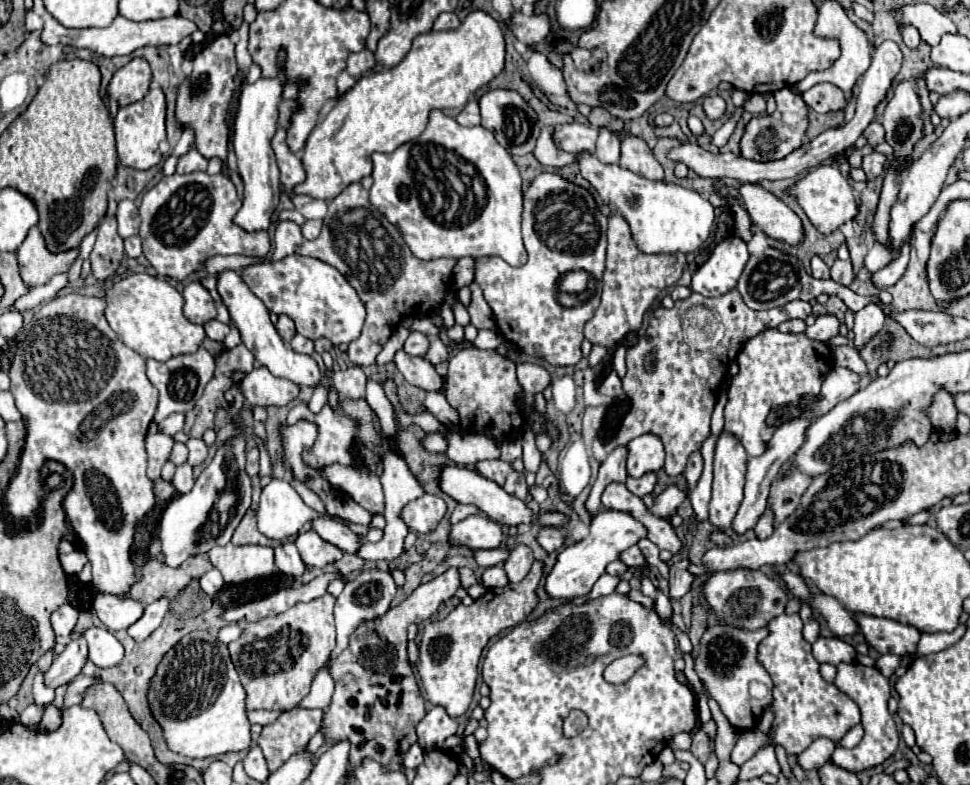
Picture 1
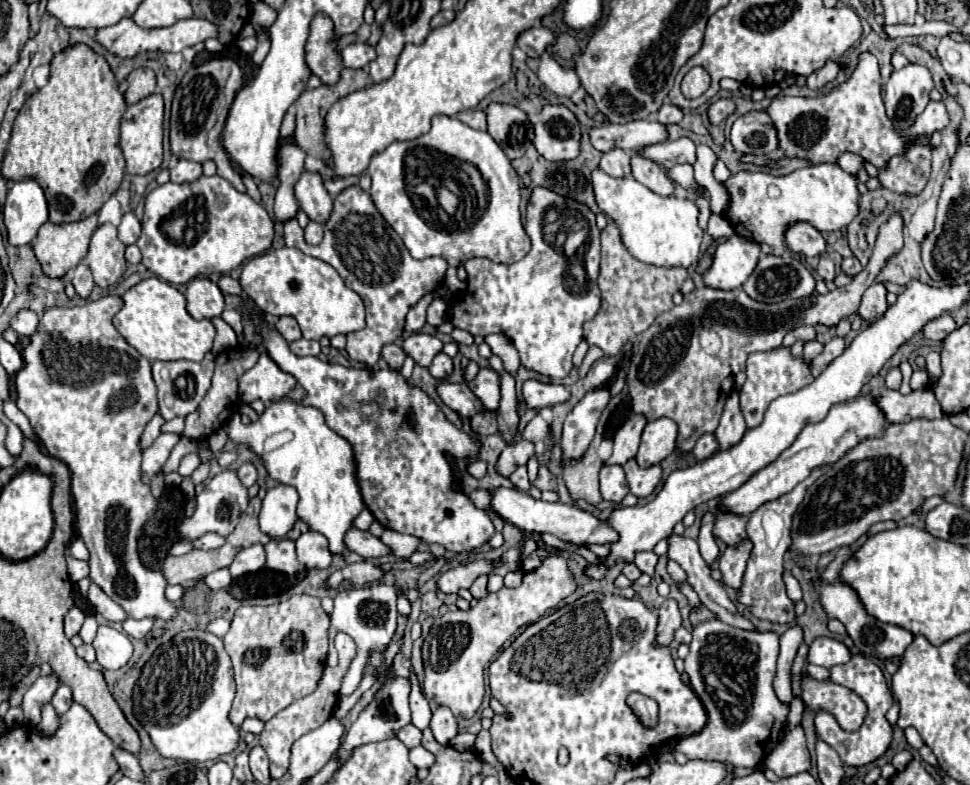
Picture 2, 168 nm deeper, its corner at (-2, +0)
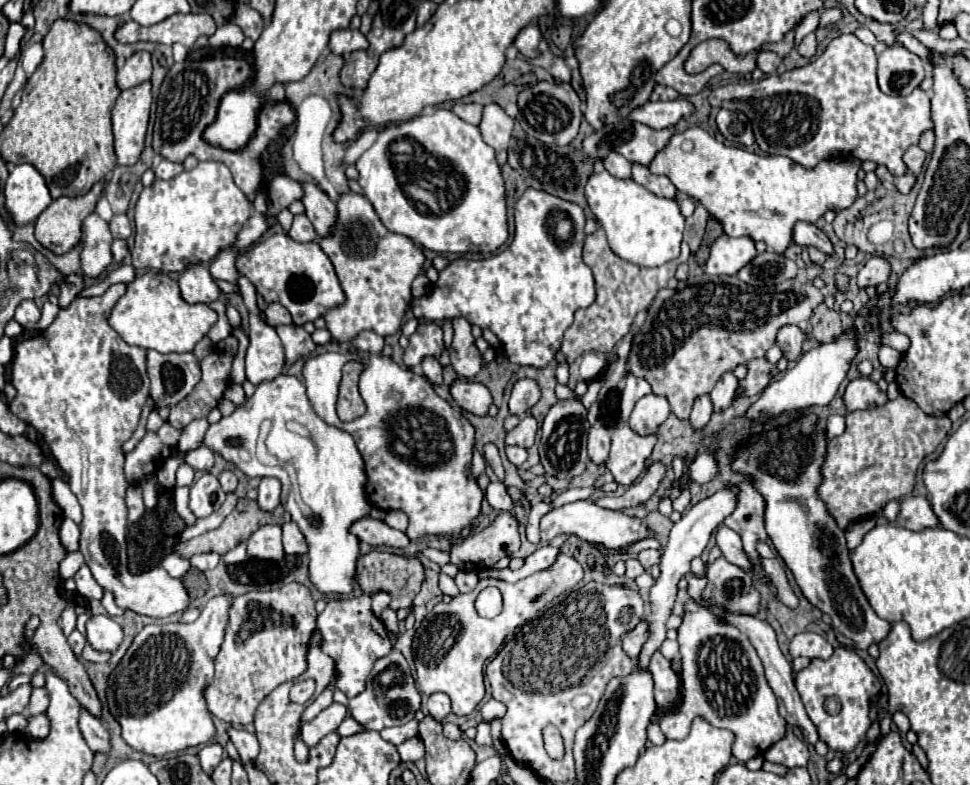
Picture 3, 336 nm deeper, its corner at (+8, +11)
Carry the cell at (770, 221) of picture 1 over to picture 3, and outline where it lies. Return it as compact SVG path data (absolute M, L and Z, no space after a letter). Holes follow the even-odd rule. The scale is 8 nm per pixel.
M798 221L794 227L794 235L792 235L794 243L804 245L804 247L816 247L826 255L834 255L834 247L830 243L830 239L824 235L824 231L820 231L816 225L806 223L806 221Z

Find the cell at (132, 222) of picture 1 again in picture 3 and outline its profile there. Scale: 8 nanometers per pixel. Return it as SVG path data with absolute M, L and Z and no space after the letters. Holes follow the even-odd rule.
M114 215L110 221L110 231L114 239L128 239L132 235L132 225L126 215Z

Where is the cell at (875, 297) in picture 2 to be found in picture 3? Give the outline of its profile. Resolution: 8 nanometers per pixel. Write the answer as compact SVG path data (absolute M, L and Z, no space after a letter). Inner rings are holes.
M870 257L864 267L858 271L858 285L862 289L866 287L876 287L880 283L884 283L892 273L892 267L890 267L890 261L886 257Z

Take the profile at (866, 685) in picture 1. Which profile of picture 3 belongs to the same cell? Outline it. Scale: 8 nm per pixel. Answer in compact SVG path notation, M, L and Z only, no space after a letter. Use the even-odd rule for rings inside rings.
M838 647L834 649L834 655L830 659L812 659L810 665L796 673L796 689L800 693L800 699L804 703L804 709L810 717L810 721L816 725L820 739L832 749L840 753L852 751L858 743L866 739L866 731L870 727L870 697L880 693L880 679L874 675L874 671L856 655L854 649ZM826 697L838 697L842 709L836 717L828 715L824 711L824 699Z

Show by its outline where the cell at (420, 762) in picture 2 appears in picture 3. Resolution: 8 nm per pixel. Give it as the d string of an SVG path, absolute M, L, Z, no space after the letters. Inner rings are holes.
M420 737L408 739L398 747L398 753L400 753L402 761L418 761L424 757L424 743Z

